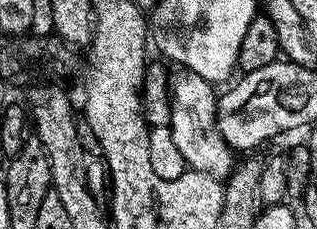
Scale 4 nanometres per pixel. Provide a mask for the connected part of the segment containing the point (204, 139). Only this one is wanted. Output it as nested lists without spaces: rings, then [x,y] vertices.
[[[178,69],[170,83],[170,130],[175,146],[182,153],[186,165],[196,173],[218,180],[226,179],[235,166],[234,151],[222,138],[216,126],[218,93],[216,87],[197,73]]]

